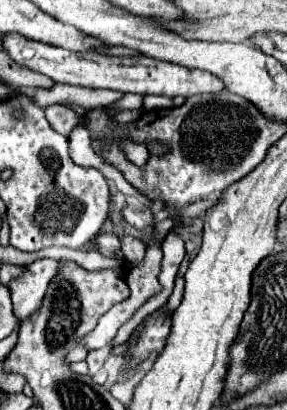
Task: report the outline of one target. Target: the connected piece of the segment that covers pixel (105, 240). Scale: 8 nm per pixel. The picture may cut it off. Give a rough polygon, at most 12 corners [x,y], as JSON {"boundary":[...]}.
{"boundary":[[101,233],[97,237],[99,251],[113,255],[119,245],[115,233]]}

